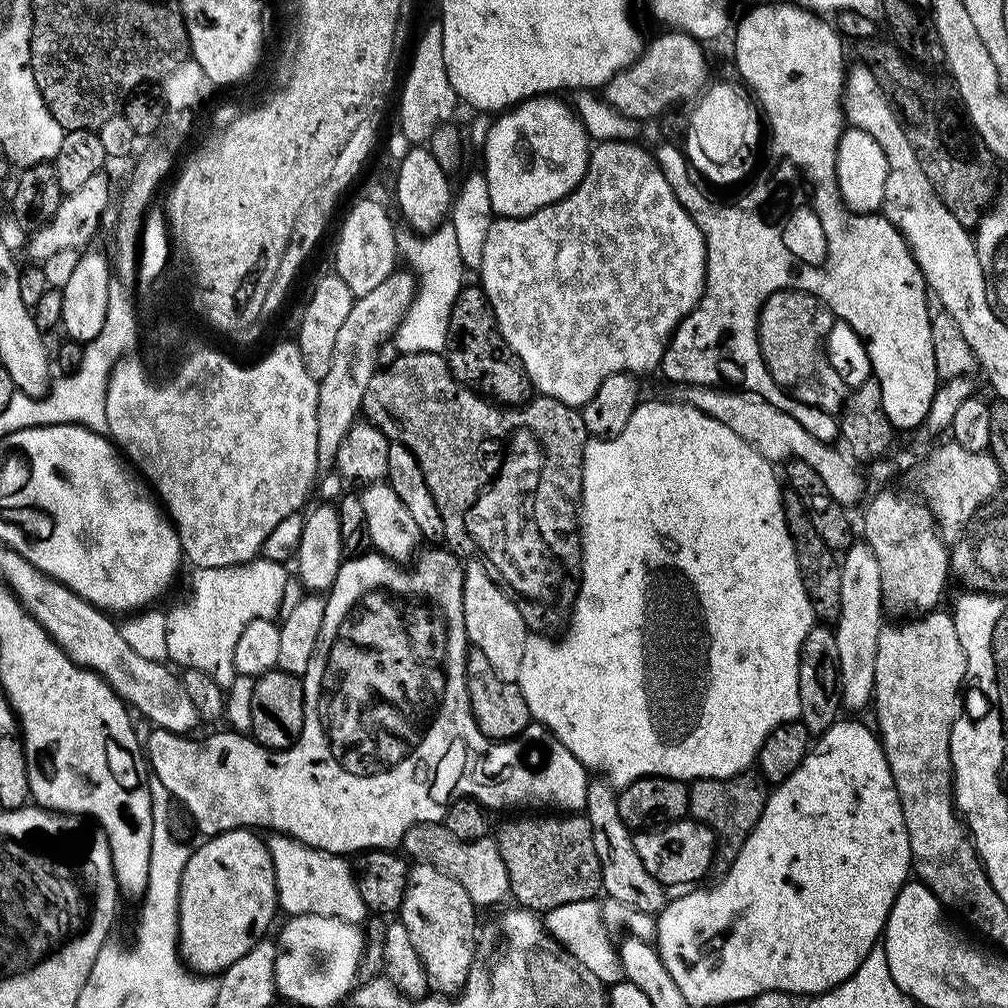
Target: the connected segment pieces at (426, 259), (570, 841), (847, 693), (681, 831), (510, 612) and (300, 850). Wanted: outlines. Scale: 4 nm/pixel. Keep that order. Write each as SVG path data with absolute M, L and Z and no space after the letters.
M451 222L444 223L436 226L441 228L434 229L429 236L415 236L412 232L397 231L396 247L403 263L405 260L409 264L407 267L414 277L412 303L405 310L394 333L399 353L443 353L447 349L450 314L466 280L464 256L460 253L460 240L456 237L458 229Z
M532 814L520 816L517 820L508 820L494 836L502 862L506 862L506 874L510 874L508 891L511 899L519 907L527 908L537 914L550 911L551 908L563 906L568 902L591 900L601 891L600 863L598 853L594 850L594 834L584 814Z
M854 542L843 549L840 573L842 610L840 619L834 624L840 663L840 699L845 709L864 708L874 700L874 657L878 655L878 634L886 623L882 570L878 570L878 558L874 558L874 550L870 550L866 543Z
M685 818L676 820L673 824L665 824L647 830L640 830L634 836L636 849L638 850L638 858L642 858L642 866L646 866L649 874L654 874L654 878L658 878L658 882L665 886L671 884L688 884L684 886L692 886L700 880L709 871L714 868L716 859L716 835L712 833L712 828L700 823L699 820Z
M472 558L463 565L463 570L462 610L469 645L486 654L486 659L490 661L490 666L494 666L498 678L519 681L522 658L527 656L529 649L526 638L530 634L528 623L520 613L520 604L497 583L487 563Z
M272 834L269 837L266 843L274 862L276 902L281 913L286 912L289 917L326 915L354 925L359 925L360 919L369 915L369 908L359 893L353 865L348 865L343 855L311 848L293 836Z

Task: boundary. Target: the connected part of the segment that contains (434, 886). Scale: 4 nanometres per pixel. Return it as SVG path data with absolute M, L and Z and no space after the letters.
M413 863L408 870L408 885L406 894L402 898L402 906L398 913L398 920L406 926L410 934L410 942L417 951L418 958L425 968L428 983L437 993L456 994L468 980L476 960L476 912L478 905L462 890L459 882L454 882L450 874L438 870L429 864Z

